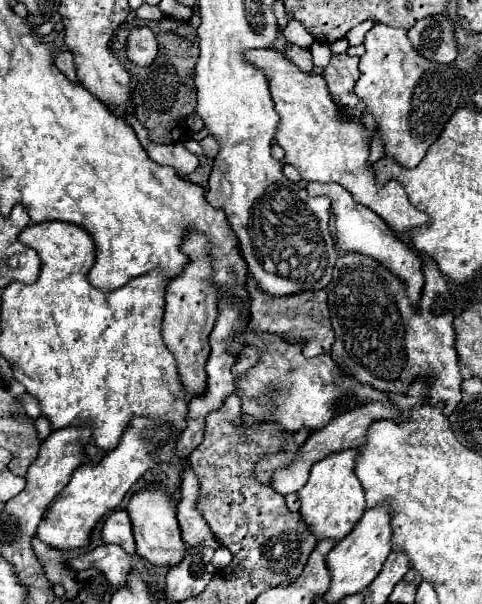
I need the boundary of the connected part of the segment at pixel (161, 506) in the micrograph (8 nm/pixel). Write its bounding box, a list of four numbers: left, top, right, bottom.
[127,486,187,566]

